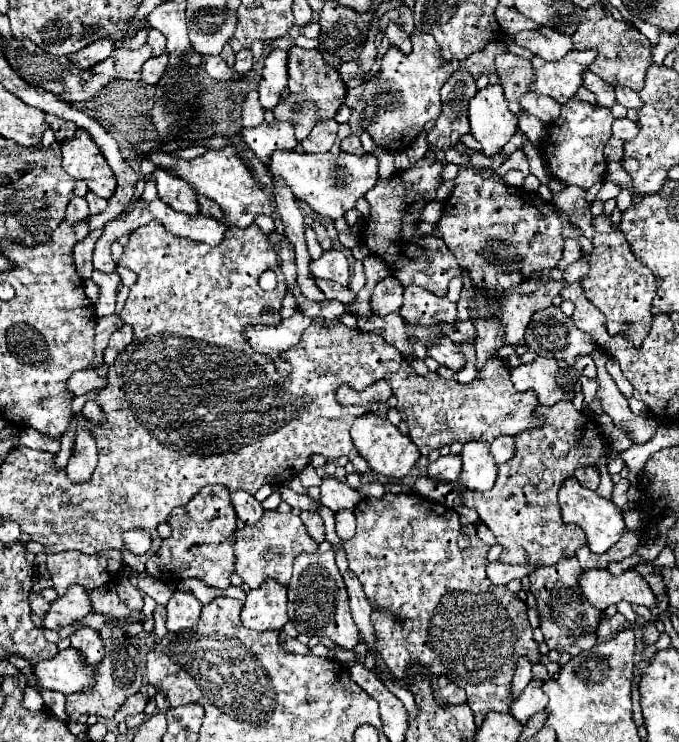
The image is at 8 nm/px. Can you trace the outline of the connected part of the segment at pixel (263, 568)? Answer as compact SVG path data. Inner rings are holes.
M276 510L264 512L260 522L256 526L244 526L236 532L234 540L234 552L236 552L236 574L250 586L258 588L264 580L272 578L280 582L282 586L288 586L292 578L292 562L298 554L306 552L318 552L318 544L308 538L308 532L300 520L298 514L280 514Z

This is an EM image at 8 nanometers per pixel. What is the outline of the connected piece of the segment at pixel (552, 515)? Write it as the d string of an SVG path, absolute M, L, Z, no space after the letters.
M558 402L554 406L538 406L536 410L546 418L546 424L538 430L528 430L516 434L516 456L498 466L498 478L490 492L460 492L462 504L474 508L480 514L480 520L494 532L498 544L504 548L500 554L502 564L530 564L536 568L552 566L562 558L572 558L580 546L586 544L586 534L572 524L562 520L558 503L558 491L564 478L572 476L576 468L586 464L596 464L600 456L604 456L606 446L604 438L600 436L596 424L582 412L574 408L572 402Z

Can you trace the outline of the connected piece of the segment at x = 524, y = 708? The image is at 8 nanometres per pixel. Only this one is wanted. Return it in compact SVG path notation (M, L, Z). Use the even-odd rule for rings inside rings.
M530 680L526 690L514 700L512 704L512 716L516 720L522 720L522 724L528 722L528 718L548 706L548 696L542 692L542 680Z

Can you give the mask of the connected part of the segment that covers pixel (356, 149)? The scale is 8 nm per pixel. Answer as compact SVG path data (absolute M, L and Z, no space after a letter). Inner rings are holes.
M348 136L346 140L342 140L340 150L342 152L352 152L352 154L364 154L364 148L362 148L358 136Z

